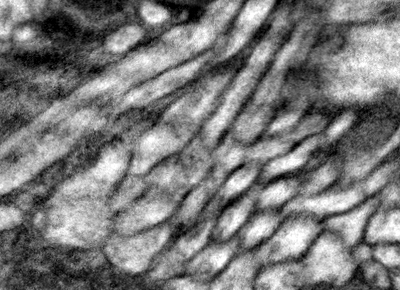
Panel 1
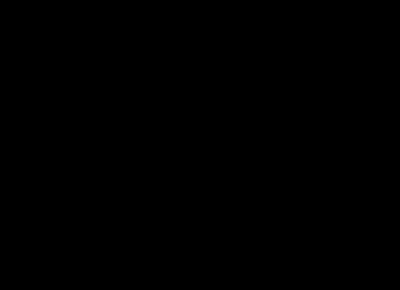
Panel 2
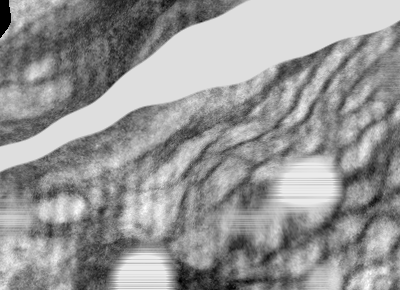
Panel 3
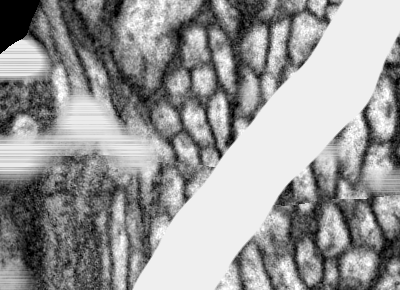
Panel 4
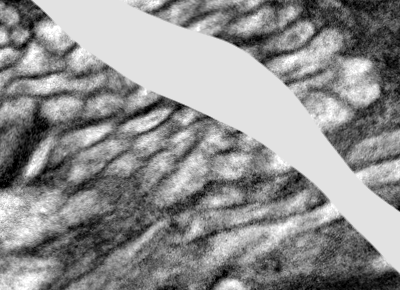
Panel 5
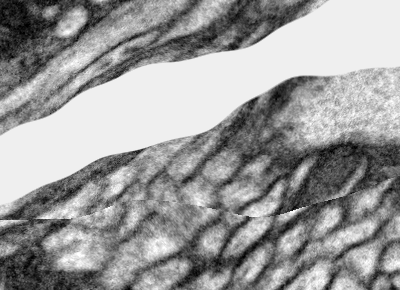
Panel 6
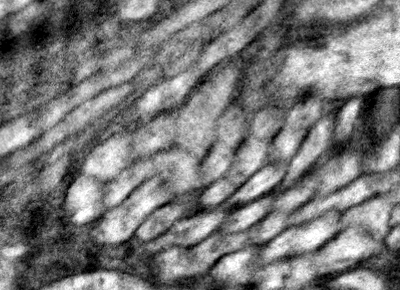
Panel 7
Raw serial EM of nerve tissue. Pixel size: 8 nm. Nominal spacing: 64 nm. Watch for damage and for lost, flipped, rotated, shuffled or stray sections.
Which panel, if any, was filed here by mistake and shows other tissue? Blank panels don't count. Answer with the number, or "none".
none

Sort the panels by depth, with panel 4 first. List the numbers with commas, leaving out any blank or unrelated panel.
4, 7, 5, 6, 1, 3

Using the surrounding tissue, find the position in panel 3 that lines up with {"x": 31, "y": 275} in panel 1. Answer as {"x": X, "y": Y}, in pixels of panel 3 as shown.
{"x": 96, "y": 271}

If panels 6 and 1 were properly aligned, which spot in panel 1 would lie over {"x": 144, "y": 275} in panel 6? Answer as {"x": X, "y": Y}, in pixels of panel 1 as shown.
{"x": 123, "y": 248}

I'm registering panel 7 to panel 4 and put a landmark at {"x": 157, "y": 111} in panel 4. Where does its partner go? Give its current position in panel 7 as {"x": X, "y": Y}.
{"x": 228, "y": 122}

